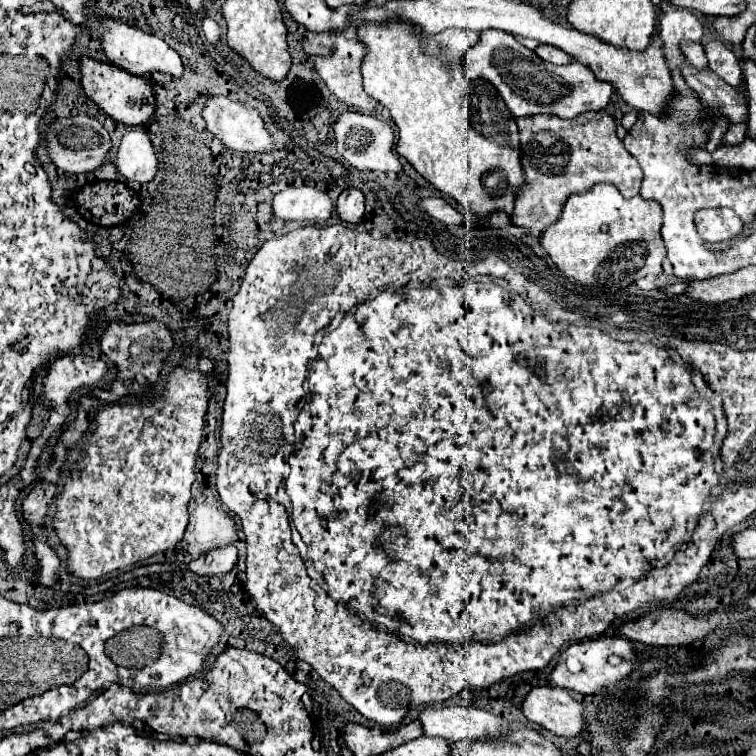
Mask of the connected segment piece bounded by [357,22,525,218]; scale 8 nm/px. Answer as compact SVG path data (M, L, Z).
M403 22L391 24L361 24L357 28L359 40L367 44L367 56L363 60L363 88L369 96L373 96L379 104L383 104L395 126L399 128L399 140L395 150L403 156L429 184L433 184L439 192L451 196L459 204L463 204L477 218L485 218L493 212L513 214L517 190L525 186L525 174L521 168L521 142L517 124L509 108L497 90L485 80L467 82L461 72L461 62L445 68L441 60L429 58L421 52L421 38L415 30Z

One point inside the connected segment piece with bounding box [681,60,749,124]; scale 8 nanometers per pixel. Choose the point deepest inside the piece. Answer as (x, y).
(728, 100)

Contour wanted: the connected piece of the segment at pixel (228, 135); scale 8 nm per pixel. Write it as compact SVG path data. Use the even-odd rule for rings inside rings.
M211 96L203 106L203 120L207 130L215 134L227 148L237 152L269 152L273 150L273 138L267 132L259 112L255 108L247 108L241 102L233 102L225 96Z

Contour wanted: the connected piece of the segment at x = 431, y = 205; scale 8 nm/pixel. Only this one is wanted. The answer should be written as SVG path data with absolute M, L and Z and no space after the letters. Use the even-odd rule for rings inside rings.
M421 198L415 202L415 206L423 214L427 214L445 225L462 225L465 222L463 214L457 208L453 208L449 202L445 202L443 198Z

